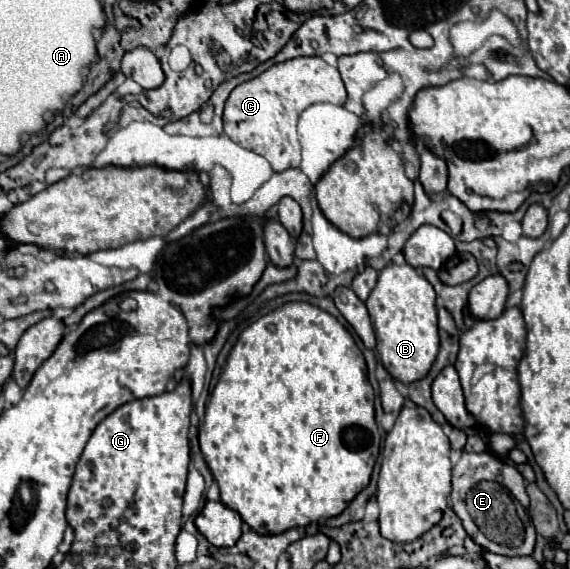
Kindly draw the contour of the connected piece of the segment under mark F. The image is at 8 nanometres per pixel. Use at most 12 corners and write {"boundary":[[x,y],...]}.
{"boundary":[[306,301],[248,325],[200,427],[260,535],[340,515],[380,447],[366,361]]}

